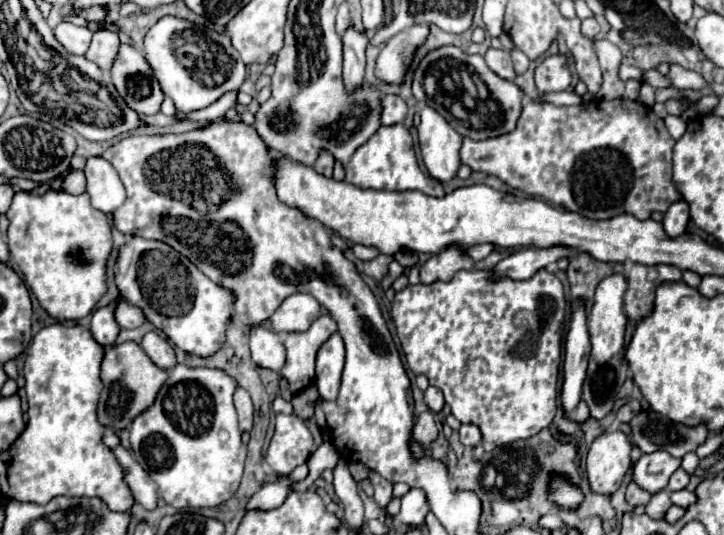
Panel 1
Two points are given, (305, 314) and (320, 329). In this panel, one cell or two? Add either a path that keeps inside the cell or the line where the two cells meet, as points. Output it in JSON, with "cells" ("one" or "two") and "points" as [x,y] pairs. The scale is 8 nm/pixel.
{"cells":"two","points":[[283,335],[307,331],[310,325],[318,317],[321,317],[323,312]]}

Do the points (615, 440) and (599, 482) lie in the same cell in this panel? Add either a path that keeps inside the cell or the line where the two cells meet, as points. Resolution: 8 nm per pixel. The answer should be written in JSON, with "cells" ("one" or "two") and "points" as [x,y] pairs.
{"cells":"one","points":[[618,452],[613,471]]}

